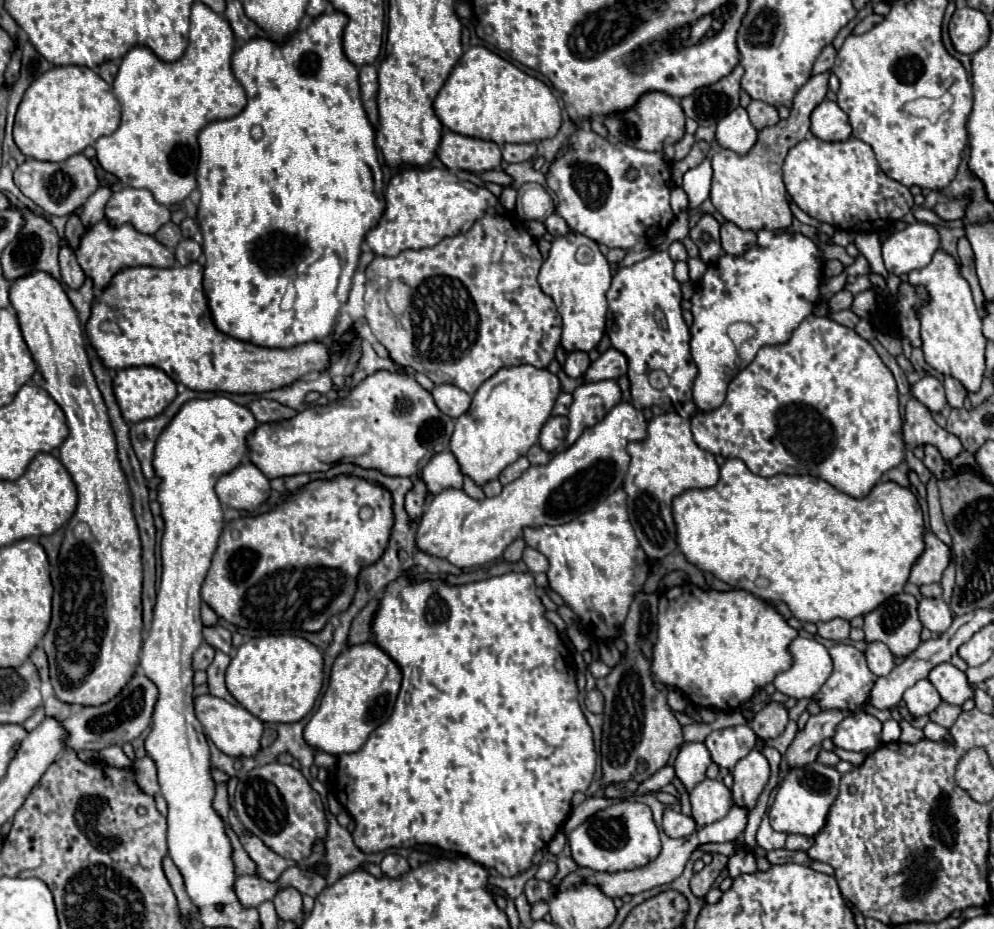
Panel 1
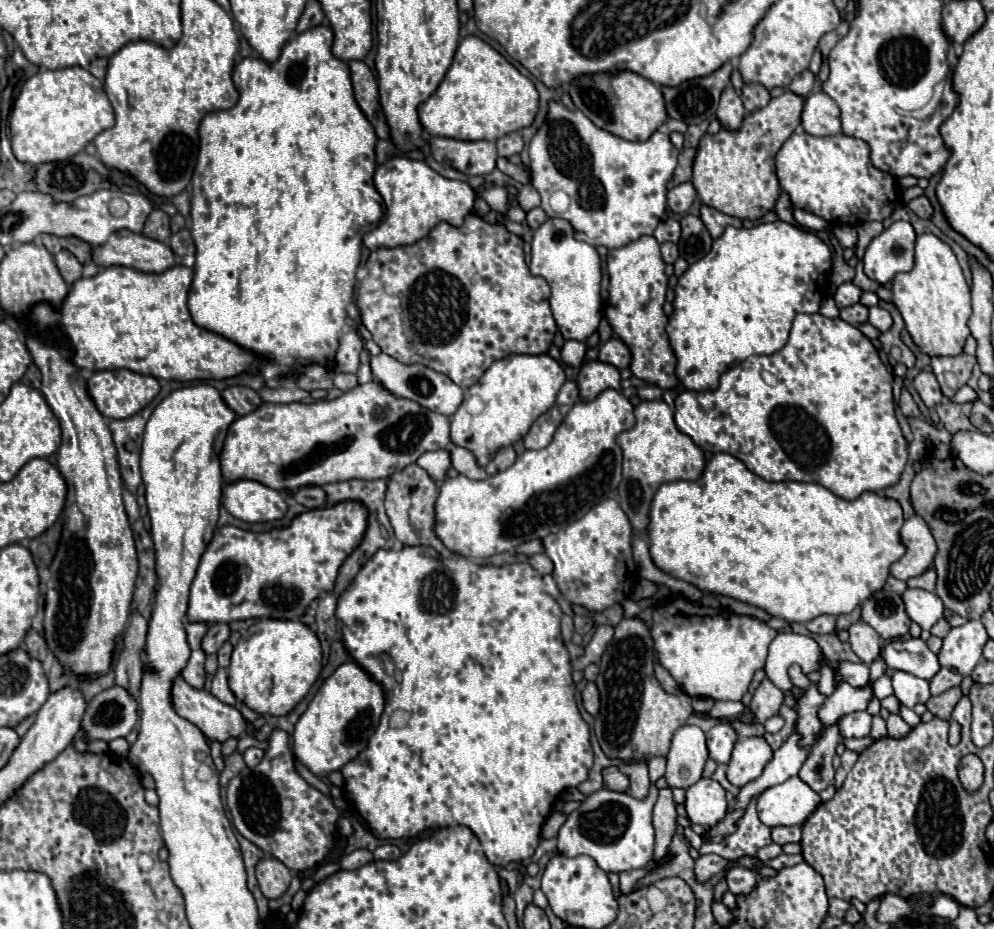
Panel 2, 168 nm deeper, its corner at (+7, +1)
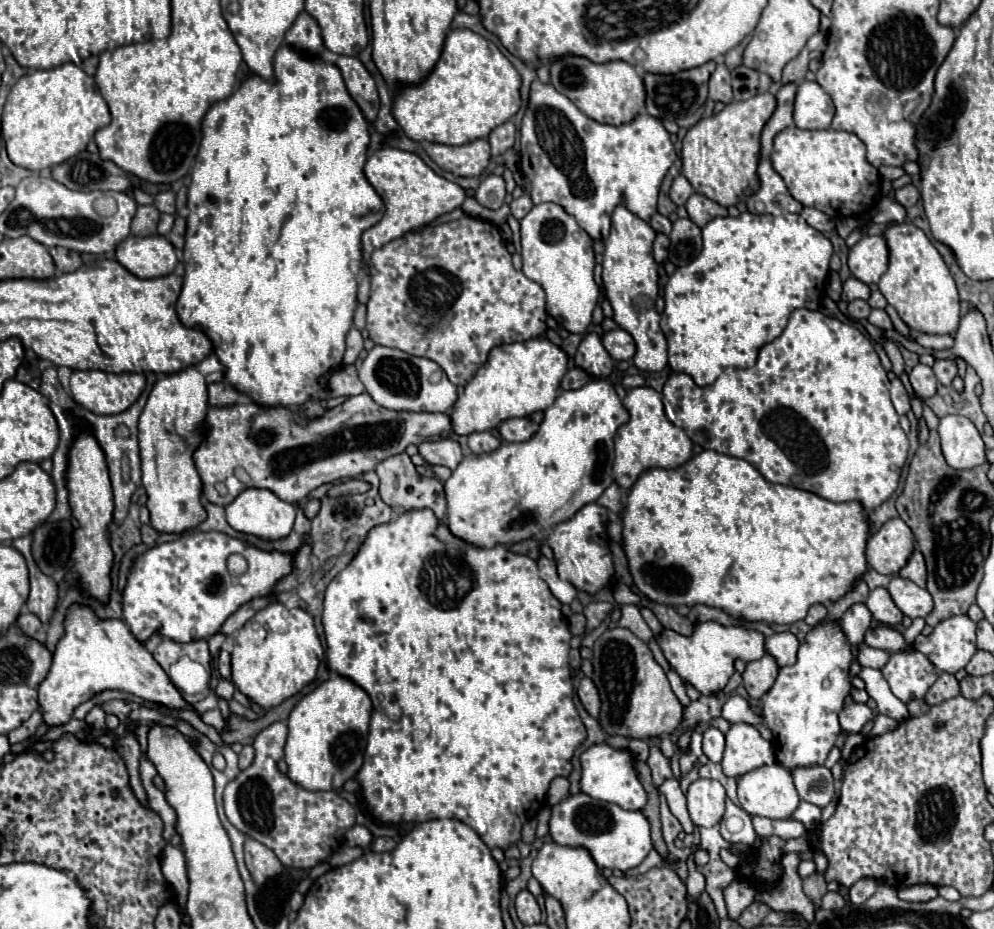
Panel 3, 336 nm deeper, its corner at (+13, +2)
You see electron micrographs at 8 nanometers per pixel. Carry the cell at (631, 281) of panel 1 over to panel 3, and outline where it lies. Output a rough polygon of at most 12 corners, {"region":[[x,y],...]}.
{"region":[[624,206],[612,214],[602,280],[634,366],[660,372],[666,338],[654,308],[656,232]]}

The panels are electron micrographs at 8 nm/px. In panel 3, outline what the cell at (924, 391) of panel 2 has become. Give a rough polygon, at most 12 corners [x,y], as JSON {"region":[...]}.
{"region":[[916,364],[910,372],[914,392],[926,400],[936,394],[930,366]]}

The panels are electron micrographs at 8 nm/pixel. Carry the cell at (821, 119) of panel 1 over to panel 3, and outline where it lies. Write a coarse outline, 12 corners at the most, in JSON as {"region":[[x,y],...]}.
{"region":[[802,82],[794,122],[826,130],[834,104],[818,82]]}

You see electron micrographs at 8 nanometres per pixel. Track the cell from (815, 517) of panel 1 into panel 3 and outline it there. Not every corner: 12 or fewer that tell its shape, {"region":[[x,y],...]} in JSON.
{"region":[[704,450],[644,472],[624,550],[658,604],[794,624],[872,524]]}

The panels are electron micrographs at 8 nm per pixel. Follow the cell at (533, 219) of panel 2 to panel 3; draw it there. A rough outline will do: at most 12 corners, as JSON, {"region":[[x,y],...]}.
{"region":[[528,194],[512,200],[512,216],[522,220],[532,210]]}

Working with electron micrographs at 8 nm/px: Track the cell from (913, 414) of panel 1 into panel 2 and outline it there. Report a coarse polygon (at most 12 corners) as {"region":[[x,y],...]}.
{"region":[[906,389],[900,395],[900,411],[908,417],[920,413]]}

